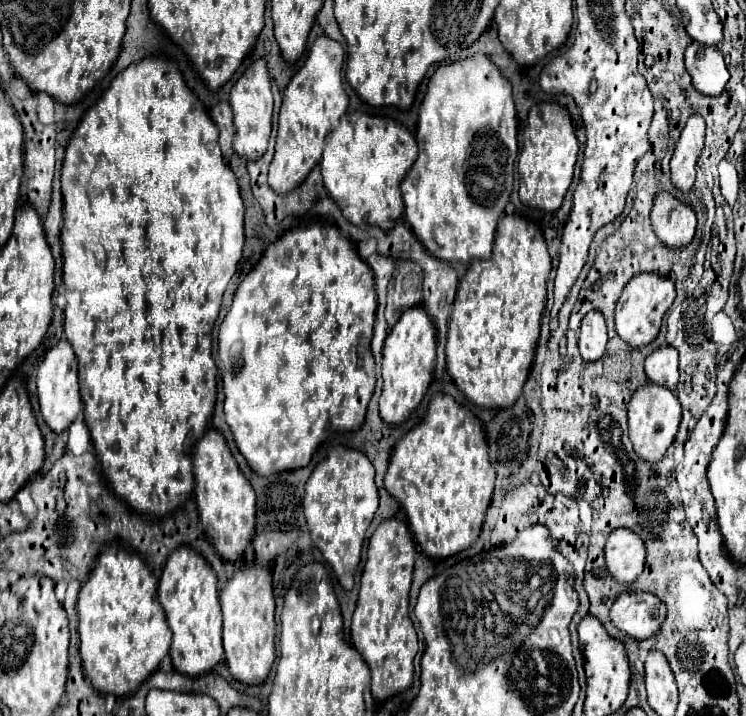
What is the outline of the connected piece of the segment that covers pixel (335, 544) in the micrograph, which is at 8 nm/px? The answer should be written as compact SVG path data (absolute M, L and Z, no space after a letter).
M337 444L327 450L327 456L315 466L305 484L303 512L307 518L311 540L323 552L325 560L329 562L339 584L345 590L353 588L353 578L361 560L363 538L379 504L373 476L373 464L361 450Z

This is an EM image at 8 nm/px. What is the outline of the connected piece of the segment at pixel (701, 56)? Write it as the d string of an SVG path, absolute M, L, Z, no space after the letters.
M695 42L685 50L685 66L691 74L693 88L709 98L719 98L729 82L729 72L725 68L719 50L703 50Z

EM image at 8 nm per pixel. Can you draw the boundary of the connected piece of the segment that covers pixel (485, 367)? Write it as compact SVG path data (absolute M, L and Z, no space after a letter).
M503 214L497 222L491 258L469 264L449 318L447 370L469 402L501 408L519 398L539 340L549 272L551 258L543 232L519 214Z

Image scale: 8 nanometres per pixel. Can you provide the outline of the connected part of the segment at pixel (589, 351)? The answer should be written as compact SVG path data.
M589 312L581 322L579 350L585 362L601 360L607 344L607 326L599 312Z

